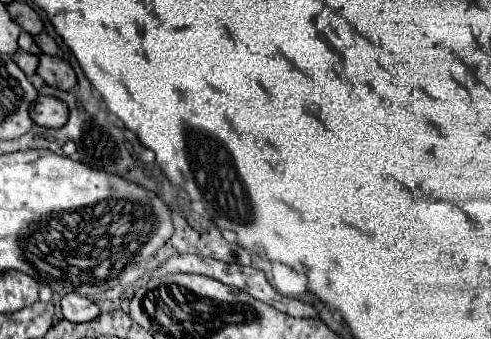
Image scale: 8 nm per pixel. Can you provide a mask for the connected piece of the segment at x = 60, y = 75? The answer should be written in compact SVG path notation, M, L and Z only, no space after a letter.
M42 54L38 74L44 78L44 82L48 86L54 86L60 90L70 90L76 86L76 74L74 74L72 66L58 56Z

